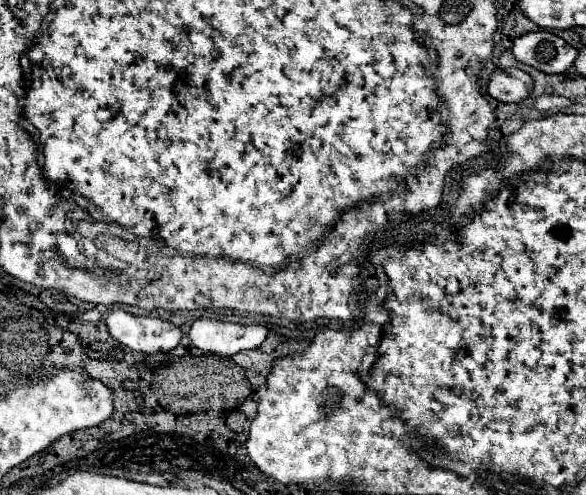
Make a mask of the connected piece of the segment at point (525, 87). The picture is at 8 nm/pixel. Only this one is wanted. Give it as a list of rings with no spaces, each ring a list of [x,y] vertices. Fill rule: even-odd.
[[[522,69],[494,71],[488,83],[488,93],[502,103],[520,103],[532,91],[534,81]]]

